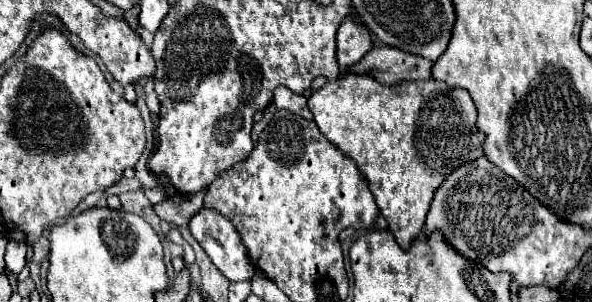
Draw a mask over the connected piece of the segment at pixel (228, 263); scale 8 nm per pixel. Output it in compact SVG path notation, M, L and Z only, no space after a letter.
M201 209L197 211L191 219L189 219L189 231L193 233L193 237L201 243L201 247L205 249L205 253L209 255L209 259L213 261L213 265L229 279L229 281L245 281L253 277L253 263L247 255L245 245L241 245L241 237L237 233L237 229L231 225L229 219L225 219L221 213L213 211L213 209Z

